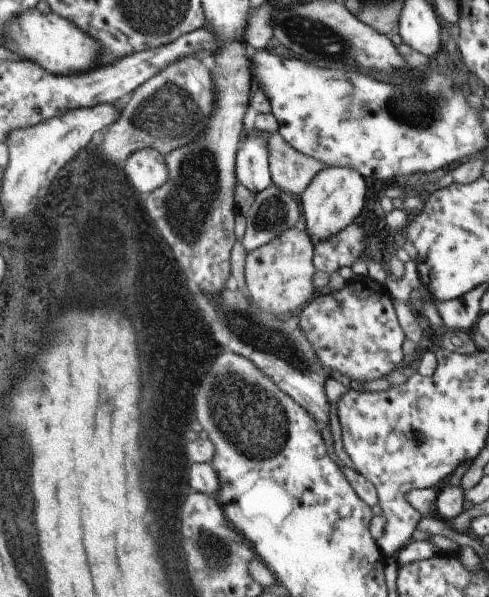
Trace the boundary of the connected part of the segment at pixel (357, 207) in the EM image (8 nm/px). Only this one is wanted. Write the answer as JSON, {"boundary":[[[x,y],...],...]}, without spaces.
{"boundary":[[[325,167],[308,189],[298,197],[302,205],[306,229],[315,243],[328,241],[361,216],[367,204],[370,182],[360,172],[347,167]]]}

